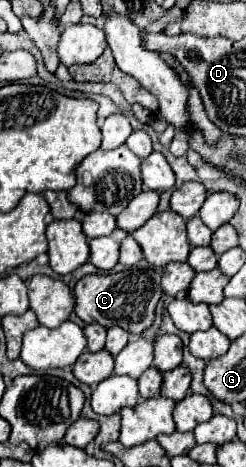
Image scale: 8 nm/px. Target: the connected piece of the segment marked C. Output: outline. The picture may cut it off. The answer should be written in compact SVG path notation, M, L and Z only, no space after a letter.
M132 266L118 274L90 274L84 276L76 288L76 314L86 324L96 322L104 328L120 326L130 334L142 334L154 322L154 310L162 296L160 274L152 268Z

